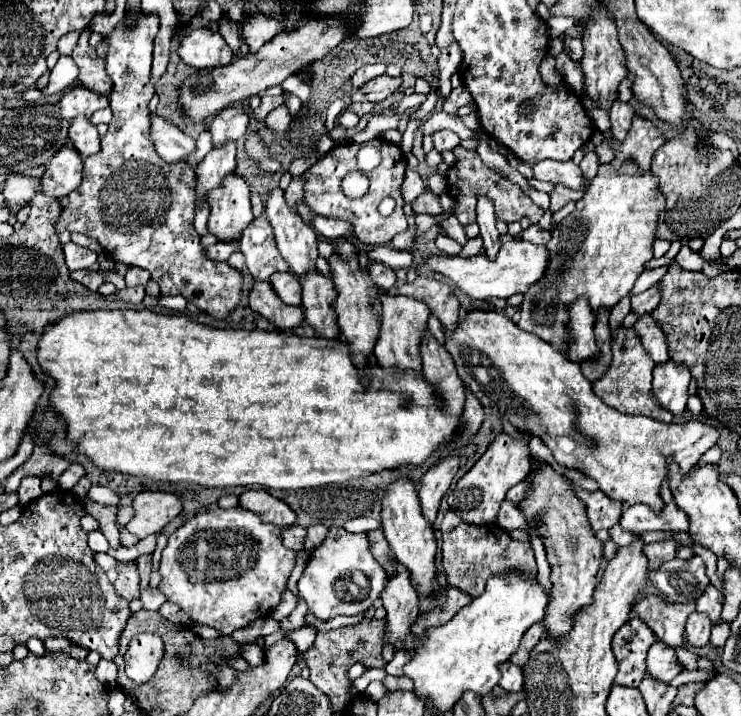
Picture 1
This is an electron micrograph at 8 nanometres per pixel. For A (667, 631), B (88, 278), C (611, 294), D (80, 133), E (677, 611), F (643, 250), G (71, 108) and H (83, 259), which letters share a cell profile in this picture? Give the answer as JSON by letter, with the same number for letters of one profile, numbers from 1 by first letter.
{"A":1,"B":2,"C":3,"D":4,"E":1,"F":3,"G":5,"H":6}

